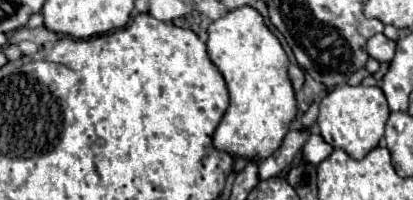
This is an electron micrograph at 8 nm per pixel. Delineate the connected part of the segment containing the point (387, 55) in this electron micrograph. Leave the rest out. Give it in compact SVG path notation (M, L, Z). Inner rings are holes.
M378 33L378 35L374 35L374 37L368 41L366 51L368 51L368 55L374 57L376 61L380 61L380 63L386 61L386 63L390 63L390 61L394 59L396 41L388 39L384 33Z

